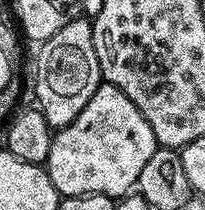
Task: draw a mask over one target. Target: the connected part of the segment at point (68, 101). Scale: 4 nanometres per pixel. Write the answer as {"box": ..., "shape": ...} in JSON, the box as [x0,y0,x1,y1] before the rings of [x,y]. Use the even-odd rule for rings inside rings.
{"box":[36,18,103,130],"shape":[[[71,18],[66,25],[39,46],[36,59],[36,95],[38,106],[53,130],[65,127],[85,108],[103,80],[94,50],[92,22],[89,18]]]}

